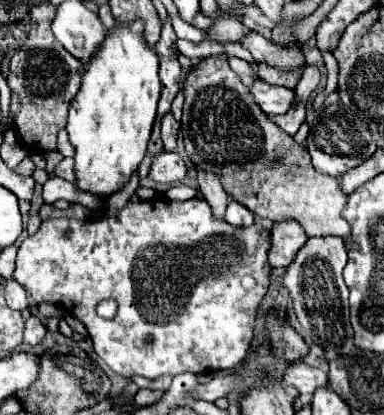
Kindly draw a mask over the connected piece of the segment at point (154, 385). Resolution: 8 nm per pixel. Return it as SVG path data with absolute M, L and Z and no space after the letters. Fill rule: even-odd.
M162 375L162 379L156 379L156 381L142 379L142 377L132 377L132 381L134 381L138 387L156 389L156 391L166 391L166 389L170 387L170 381L172 381L172 377L170 377L170 375Z

